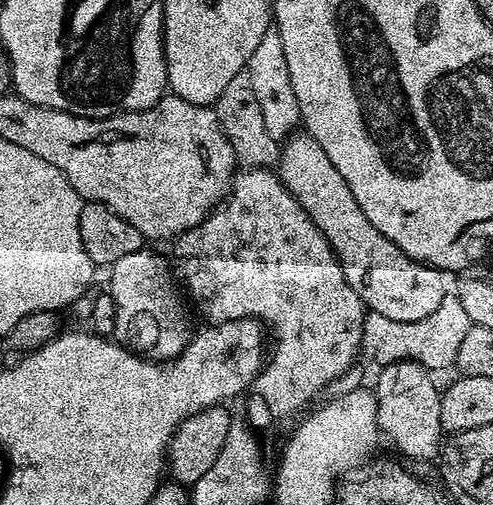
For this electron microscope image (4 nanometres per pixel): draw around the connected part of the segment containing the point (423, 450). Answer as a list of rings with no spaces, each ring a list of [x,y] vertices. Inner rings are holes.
[[[411,360],[394,362],[383,367],[374,385],[379,428],[406,456],[416,460],[435,461],[443,450],[441,428],[441,391],[432,382],[429,371]]]

